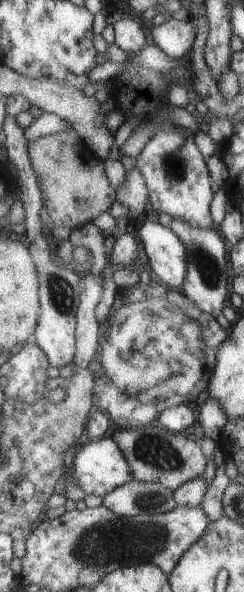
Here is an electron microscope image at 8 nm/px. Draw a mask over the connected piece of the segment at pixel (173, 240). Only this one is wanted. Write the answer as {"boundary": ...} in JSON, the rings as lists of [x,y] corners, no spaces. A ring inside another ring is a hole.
{"boundary":[[[145,222],[139,235],[157,277],[171,287],[183,287],[189,270],[187,244],[160,222]]]}

